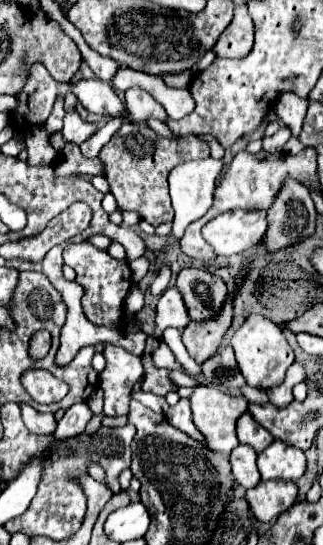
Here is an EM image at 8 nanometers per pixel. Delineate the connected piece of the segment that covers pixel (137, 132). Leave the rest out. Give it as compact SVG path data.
M122 126L112 140L102 146L100 160L106 166L106 178L110 182L110 192L122 210L138 212L148 224L158 226L172 220L172 204L168 198L168 174L180 162L208 158L210 148L198 136L186 136L180 140L168 140L148 126Z

